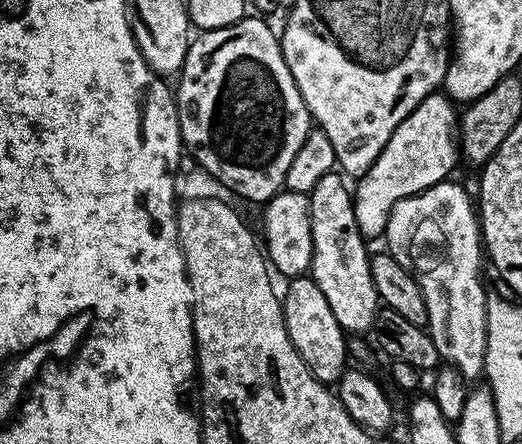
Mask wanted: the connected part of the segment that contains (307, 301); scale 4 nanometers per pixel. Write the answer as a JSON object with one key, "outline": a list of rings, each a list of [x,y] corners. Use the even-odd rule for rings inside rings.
{"outline":[[[311,275],[293,276],[287,284],[288,289],[282,292],[286,334],[290,334],[290,342],[294,342],[294,350],[298,350],[310,374],[314,374],[318,382],[329,386],[335,385],[349,363],[349,337],[340,327],[338,318],[334,318],[334,310],[330,310],[330,302],[326,302],[322,290],[318,290],[318,282],[314,282]]]}

